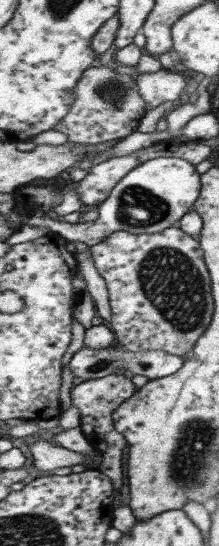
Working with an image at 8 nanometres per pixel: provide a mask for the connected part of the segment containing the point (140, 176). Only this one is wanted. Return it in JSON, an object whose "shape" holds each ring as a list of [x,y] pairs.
{"shape":[[[160,157],[145,162],[124,177],[113,193],[98,206],[98,218],[94,221],[69,223],[54,220],[42,210],[25,213],[24,223],[31,226],[45,226],[72,242],[84,242],[94,247],[110,234],[128,231],[134,234],[152,234],[172,227],[193,210],[201,197],[202,175],[196,172],[196,165],[182,157]]]}

